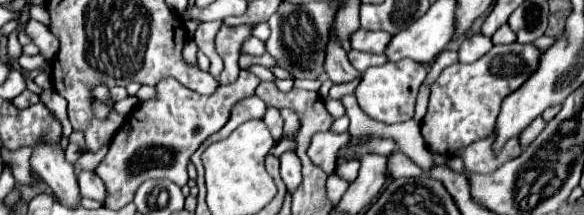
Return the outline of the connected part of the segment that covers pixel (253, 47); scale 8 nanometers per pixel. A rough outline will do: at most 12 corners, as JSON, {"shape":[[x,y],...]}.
{"shape":[[258,38],[244,42],[242,52],[260,56],[266,46]]}

